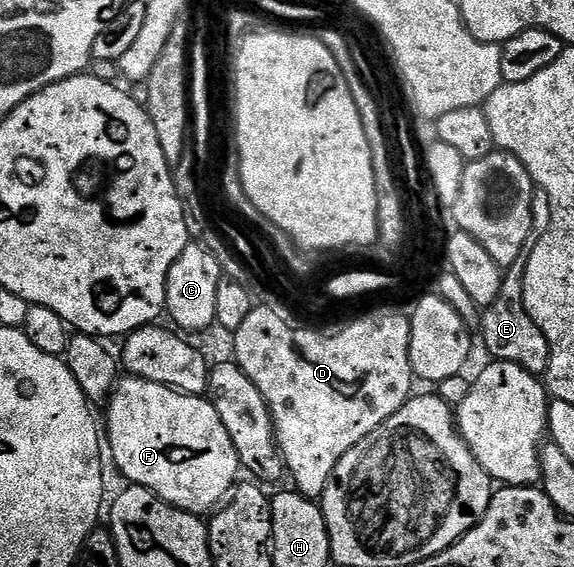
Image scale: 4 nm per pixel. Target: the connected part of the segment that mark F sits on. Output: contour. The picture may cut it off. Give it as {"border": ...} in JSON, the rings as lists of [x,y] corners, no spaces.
{"border":[[[122,377],[119,378],[114,393],[108,400],[106,409],[104,435],[105,438],[106,435],[110,438],[110,455],[114,458],[115,465],[122,470],[122,475],[127,479],[125,481],[127,484],[148,489],[152,494],[159,495],[165,503],[171,503],[173,507],[179,507],[181,511],[191,511],[193,515],[199,517],[209,516],[231,494],[232,488],[239,478],[239,476],[237,477],[238,471],[240,472],[236,445],[232,445],[232,437],[228,437],[228,429],[224,429],[224,421],[220,421],[220,413],[216,413],[216,409],[210,404],[209,398],[200,395],[186,395],[183,391],[173,391],[171,387],[165,387],[152,381],[144,381],[143,379],[133,377]]]}

